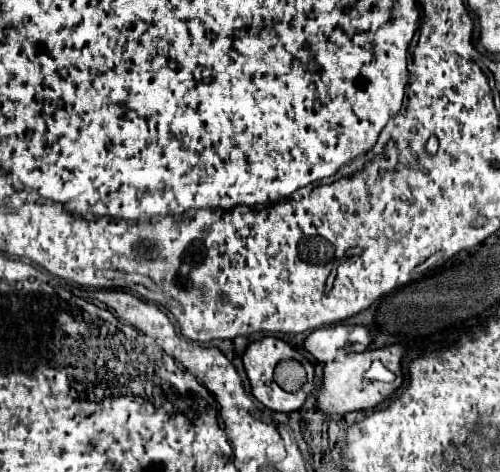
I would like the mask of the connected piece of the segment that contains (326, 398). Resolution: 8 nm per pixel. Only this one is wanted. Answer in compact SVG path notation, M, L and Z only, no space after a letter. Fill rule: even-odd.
M390 345L390 347L382 347L382 349L374 349L374 351L364 351L364 353L354 353L354 355L346 355L344 359L338 359L334 363L324 365L322 371L322 387L316 395L316 403L318 409L324 415L344 415L348 411L358 411L358 409L372 409L378 403L382 403L386 397L390 397L400 385L402 385L402 371L400 371L400 361L402 361L404 349L402 345ZM372 361L382 361L384 367L388 371L392 371L396 377L392 383L382 383L382 381L366 381L364 373L370 369Z

